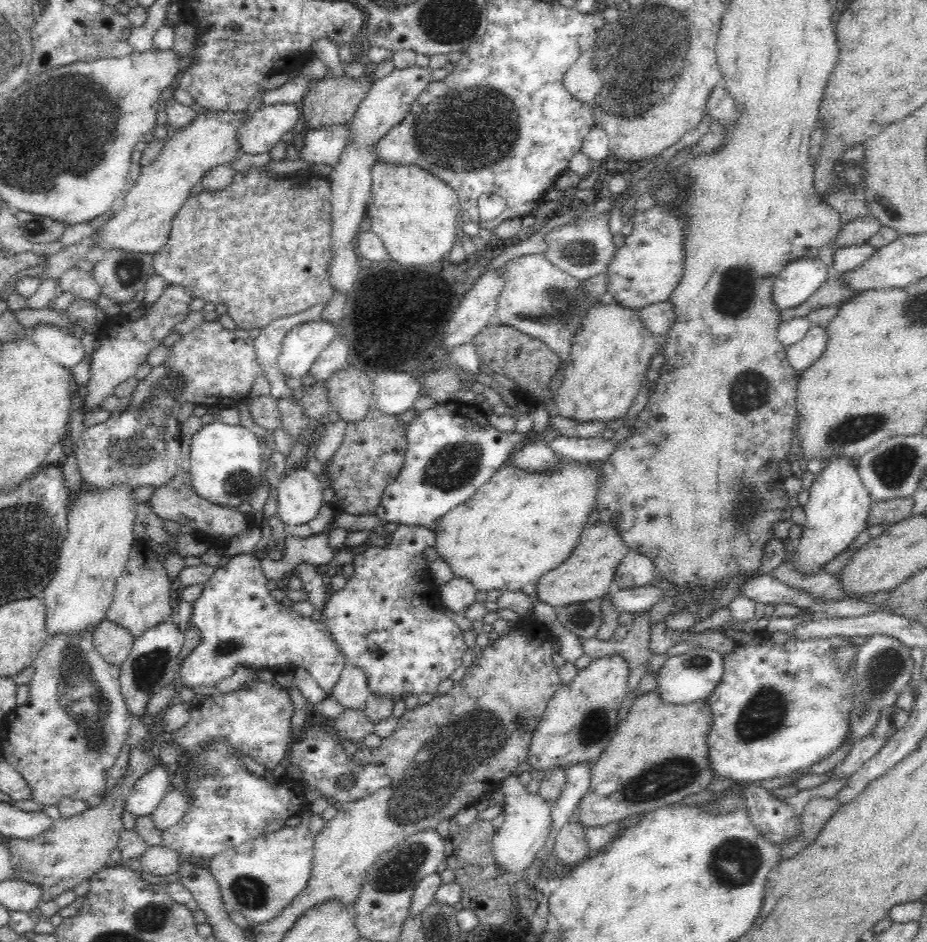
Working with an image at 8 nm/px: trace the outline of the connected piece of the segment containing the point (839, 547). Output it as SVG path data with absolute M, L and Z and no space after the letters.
M830 457L826 466L816 474L809 490L808 503L803 507L805 523L796 531L795 552L790 557L797 570L802 574L819 573L826 562L851 549L854 539L867 528L871 504L870 494L856 465L844 457Z

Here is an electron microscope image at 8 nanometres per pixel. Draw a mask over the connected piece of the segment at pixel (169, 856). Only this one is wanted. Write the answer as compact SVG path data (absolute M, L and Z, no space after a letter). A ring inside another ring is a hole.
M150 846L139 857L140 870L154 878L166 879L167 875L179 870L181 859L182 857L174 850L169 850L164 846Z

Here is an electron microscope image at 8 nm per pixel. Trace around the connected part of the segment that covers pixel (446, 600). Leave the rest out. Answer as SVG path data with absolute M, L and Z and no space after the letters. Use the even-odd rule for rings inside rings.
M455 576L452 580L440 585L439 599L446 611L455 616L457 613L464 613L470 604L476 602L474 597L476 592L476 588L466 577Z

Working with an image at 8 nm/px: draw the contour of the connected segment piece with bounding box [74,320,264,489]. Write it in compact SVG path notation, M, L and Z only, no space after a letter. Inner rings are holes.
M204 321L198 328L181 335L179 341L170 346L170 357L164 364L152 367L138 388L132 392L132 402L125 409L115 410L103 424L90 426L83 431L75 450L75 458L83 478L89 488L105 489L126 484L133 489L139 486L161 487L170 482L181 467L181 425L177 413L185 403L206 405L208 408L224 409L238 406L250 396L254 383L263 377L254 345L247 339L236 338L234 331L224 328L216 321Z

